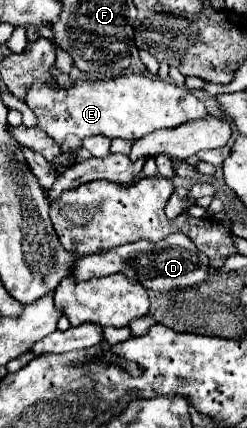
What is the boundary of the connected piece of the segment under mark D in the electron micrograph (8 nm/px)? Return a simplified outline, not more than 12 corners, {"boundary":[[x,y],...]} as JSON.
{"boundary":[[186,235],[80,257],[78,281],[124,273],[148,291],[208,279]]}

